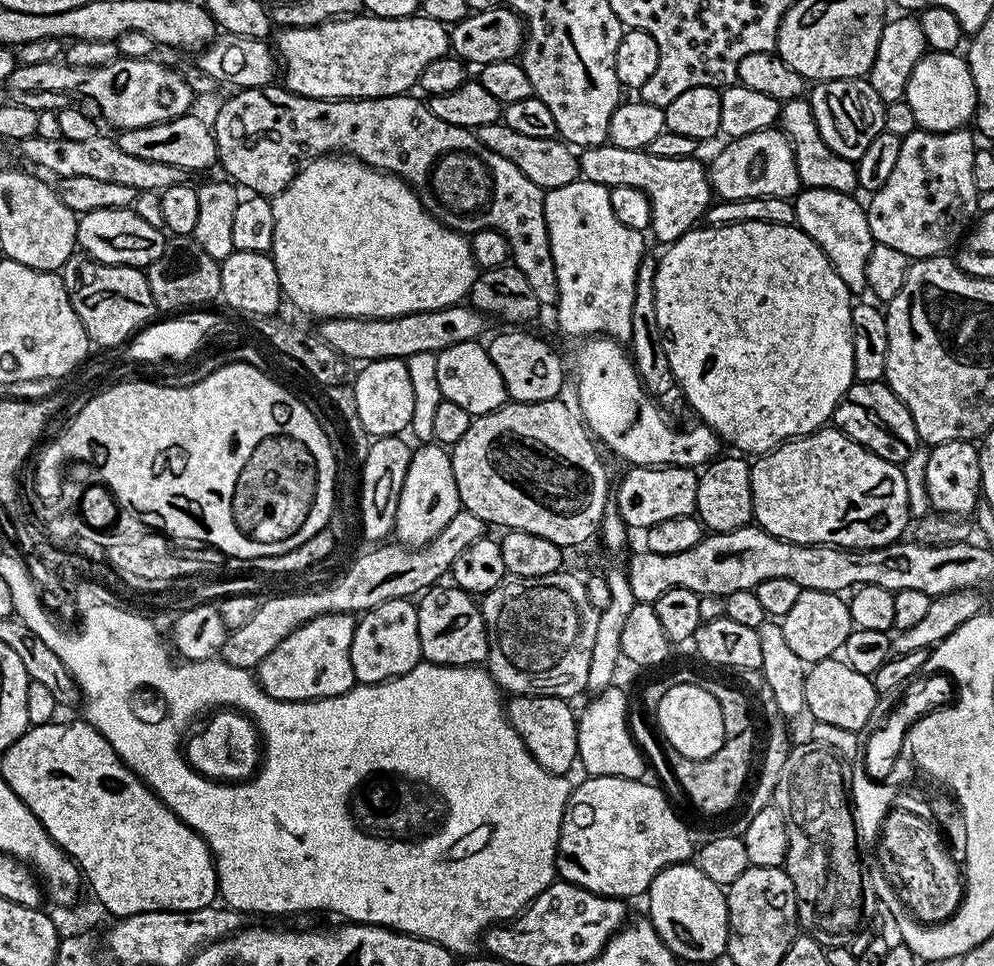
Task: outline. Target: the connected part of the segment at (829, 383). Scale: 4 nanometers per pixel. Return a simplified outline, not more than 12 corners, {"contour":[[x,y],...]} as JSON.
{"contour":[[790,224],[697,226],[654,310],[755,458],[831,421],[853,293]]}

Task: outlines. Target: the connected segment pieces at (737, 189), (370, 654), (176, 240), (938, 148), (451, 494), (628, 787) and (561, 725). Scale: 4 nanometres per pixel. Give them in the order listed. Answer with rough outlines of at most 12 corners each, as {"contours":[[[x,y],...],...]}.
{"contours":[[[779,127],[728,145],[708,168],[721,201],[801,191]],[[411,599],[357,619],[357,685],[384,684],[421,660]],[[172,236],[146,269],[164,314],[221,299],[220,261]],[[968,130],[901,139],[866,204],[875,243],[912,260],[978,212]],[[424,442],[398,498],[395,539],[423,548],[462,511],[449,449]],[[588,776],[569,791],[559,879],[643,897],[693,859],[667,794]],[[512,696],[508,723],[548,772],[577,763],[577,713],[561,696]]]}

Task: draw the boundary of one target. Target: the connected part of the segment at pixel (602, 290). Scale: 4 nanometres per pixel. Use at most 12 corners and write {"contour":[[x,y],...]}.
{"contour":[[547,189],[568,336],[631,341],[645,233],[610,189]]}

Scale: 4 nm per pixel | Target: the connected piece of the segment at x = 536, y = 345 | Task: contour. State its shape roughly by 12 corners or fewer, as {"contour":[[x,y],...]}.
{"contour":[[528,330],[486,347],[509,397],[554,400],[566,364]]}

